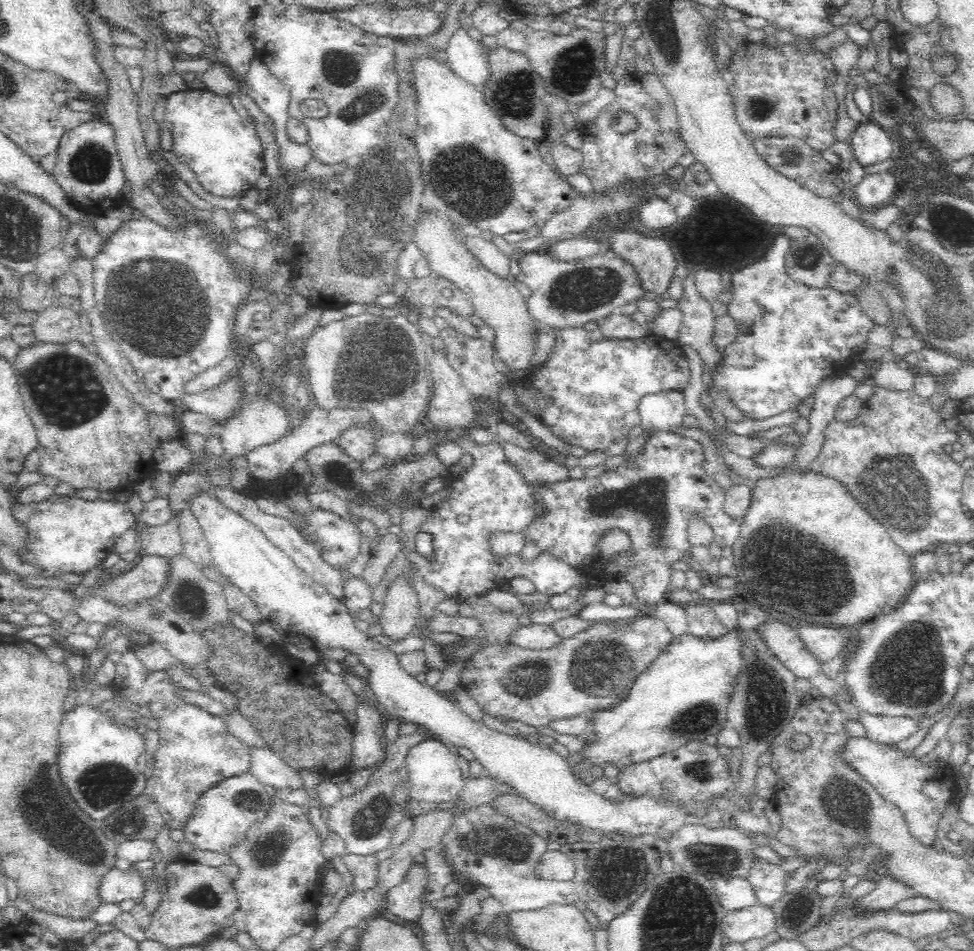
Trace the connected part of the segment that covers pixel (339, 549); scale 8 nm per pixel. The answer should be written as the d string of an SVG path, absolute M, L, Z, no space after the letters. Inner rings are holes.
M314 509L310 514L305 515L305 517L309 520L307 521L308 527L314 535L306 539L316 538L321 540L322 547L324 547L325 551L320 548L320 552L322 552L324 560L327 560L332 566L339 566L342 568L342 566L348 565L356 557L356 555L359 554L359 545L363 542L363 537L356 524L343 520L330 512L324 512L324 510L318 509Z

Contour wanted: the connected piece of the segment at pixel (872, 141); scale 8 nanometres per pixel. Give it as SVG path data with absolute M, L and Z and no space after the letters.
M872 120L860 122L857 131L849 140L854 158L862 166L874 166L884 162L896 152L896 145L890 134Z

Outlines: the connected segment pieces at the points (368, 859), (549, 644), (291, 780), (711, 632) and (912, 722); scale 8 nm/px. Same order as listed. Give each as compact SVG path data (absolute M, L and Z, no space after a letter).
M345 854L343 861L353 874L352 892L366 892L378 888L379 860L375 855Z
M531 624L522 625L512 636L510 642L527 648L530 650L553 650L553 648L560 647L563 643L562 638L554 625L550 624Z
M249 746L250 768L258 782L274 788L303 787L300 775L284 764L280 758L266 746Z
M711 603L686 604L685 612L687 615L686 633L690 636L718 640L732 631L720 623L711 608Z
M861 712L859 721L867 730L868 739L887 745L904 742L906 738L916 734L916 730L920 728L920 724L916 719L904 716L876 716Z

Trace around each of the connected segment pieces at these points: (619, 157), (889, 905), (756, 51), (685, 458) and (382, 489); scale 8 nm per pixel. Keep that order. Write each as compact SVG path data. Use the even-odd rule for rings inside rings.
M637 75L623 77L613 89L613 92L616 92L616 100L607 104L592 122L580 129L584 144L580 148L583 163L579 172L591 179L593 190L596 193L613 189L620 183L647 181L650 177L661 174L677 164L678 158L686 153L686 147L681 140L678 140L672 132L664 131L659 125L656 102L650 100L646 89L642 90L642 83L638 78ZM638 84L641 84L640 90L642 90L642 102L638 110L640 130L628 136L615 135L608 127L610 118L620 108L630 108L636 112L638 102L634 100L636 98L634 90L638 90Z
M880 877L876 880L874 890L857 898L848 907L848 911L850 911L852 919L889 913L896 911L896 905L901 900L912 896L916 896L916 894L902 884L894 882L894 879Z
M746 42L732 50L732 64L726 67L715 52L719 76L728 88L738 126L751 139L795 135L813 150L824 151L838 142L836 128L828 119L824 105L825 81L835 68L824 56L801 56L789 45L768 48L761 43Z
M662 391L658 394L646 395L639 404L641 416L641 430L649 430L651 437L640 451L631 455L627 463L616 470L606 470L598 478L569 478L569 480L542 483L535 481L533 484L533 498L536 502L544 504L546 514L534 516L530 524L519 533L523 544L534 546L540 555L550 555L556 560L570 565L578 566L582 559L593 552L593 547L614 528L628 531L634 541L633 557L616 557L613 561L595 564L595 570L586 568L590 577L601 580L623 577L631 582L635 590L635 596L642 605L648 602L652 605L662 602L669 591L672 569L670 564L682 559L690 553L687 540L689 524L693 522L706 523L715 535L715 542L721 547L733 547L738 540L742 517L734 517L726 513L724 509L726 488L722 488L714 478L705 474L703 466L706 463L704 446L700 442L672 433L669 428L672 425L681 424L681 418L686 414L682 391Z
M326 443L309 450L305 455L310 471L315 476L316 486L321 486L334 494L343 504L356 504L356 506L370 506L378 511L403 514L412 508L422 508L422 500L426 499L426 484L447 470L441 465L437 457L435 445L420 458L397 459L392 464L385 465L378 470L366 472L362 468L362 461L350 456L342 445Z

